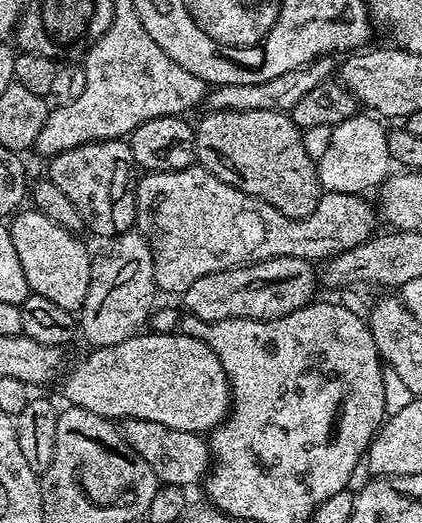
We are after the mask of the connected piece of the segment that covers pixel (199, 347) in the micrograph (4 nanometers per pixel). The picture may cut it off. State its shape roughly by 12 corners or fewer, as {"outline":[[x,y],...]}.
{"outline":[[139,333],[65,372],[69,406],[209,433],[230,382],[193,333]]}

